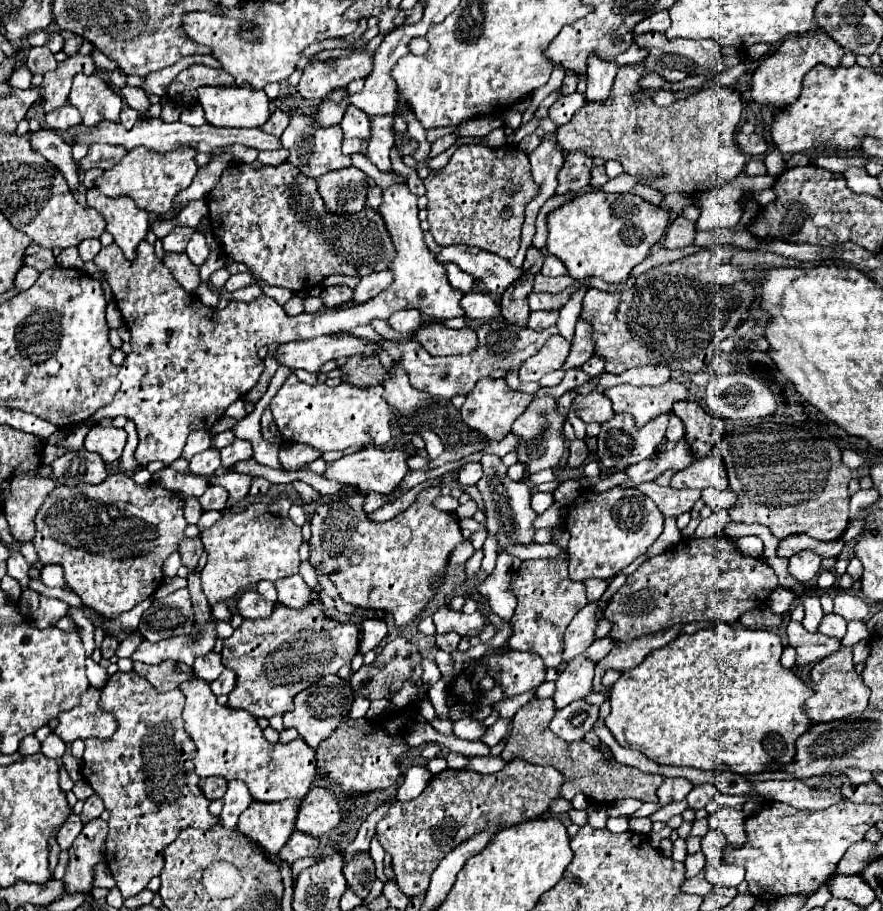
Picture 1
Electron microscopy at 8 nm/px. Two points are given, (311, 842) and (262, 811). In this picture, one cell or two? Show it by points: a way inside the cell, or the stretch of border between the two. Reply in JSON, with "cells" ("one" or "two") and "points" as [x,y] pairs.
{"cells":"two","points":[[277,855],[285,847],[285,844],[287,844],[287,842],[291,839],[291,834],[296,829]]}

